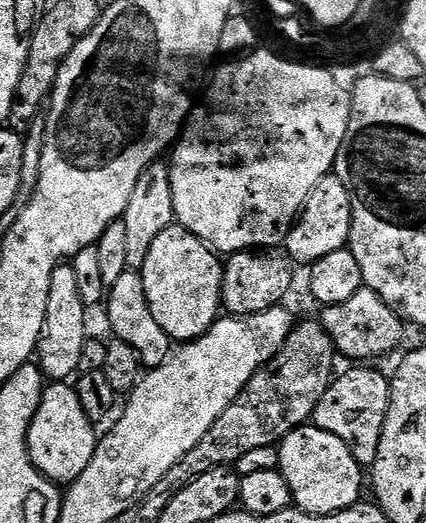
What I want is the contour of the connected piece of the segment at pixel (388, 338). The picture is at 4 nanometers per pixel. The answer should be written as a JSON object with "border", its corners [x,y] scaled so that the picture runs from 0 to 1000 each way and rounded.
{"border":[[[850,553],[838,566],[819,566],[810,581],[782,581],[756,587],[754,614],[763,635],[786,658],[786,667],[798,679],[815,685],[899,685],[918,677],[937,662],[946,646],[951,618],[937,602],[885,566],[885,558],[866,553]]]}

